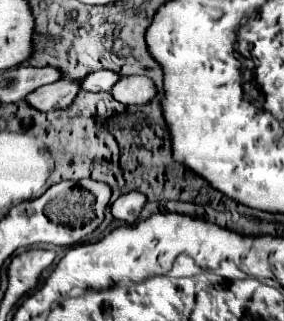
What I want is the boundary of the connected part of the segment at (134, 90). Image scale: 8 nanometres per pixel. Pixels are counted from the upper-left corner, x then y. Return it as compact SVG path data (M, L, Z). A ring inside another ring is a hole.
M122 77L114 89L112 95L116 101L126 105L144 105L150 103L156 97L156 85L148 77Z

